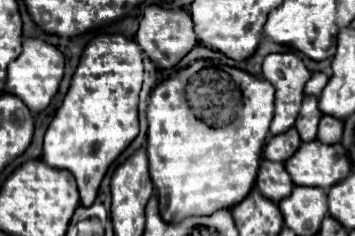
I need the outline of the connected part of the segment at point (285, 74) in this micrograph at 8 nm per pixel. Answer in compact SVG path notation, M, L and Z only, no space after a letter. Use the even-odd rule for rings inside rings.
M293 52L269 54L263 62L263 78L275 86L275 116L271 122L271 134L283 134L299 116L303 86L311 78L311 72Z

